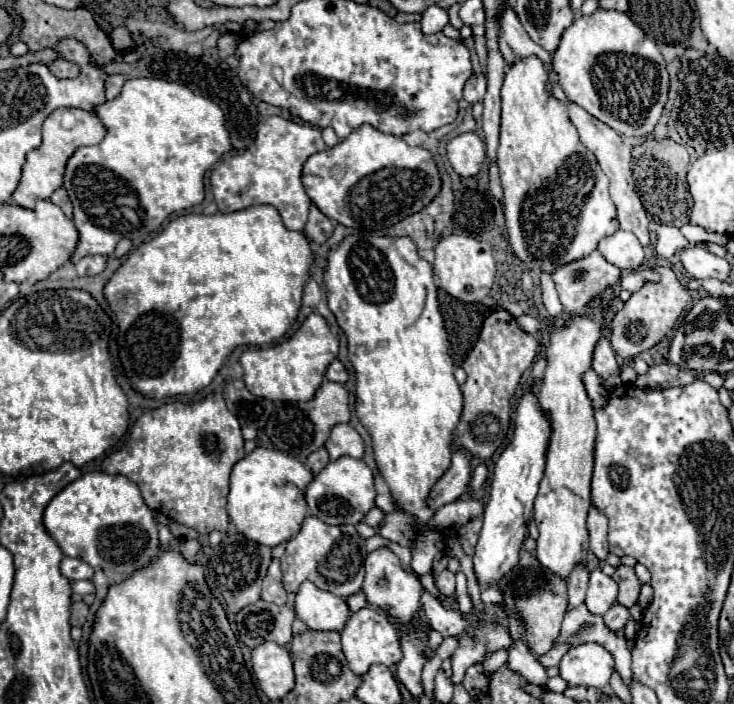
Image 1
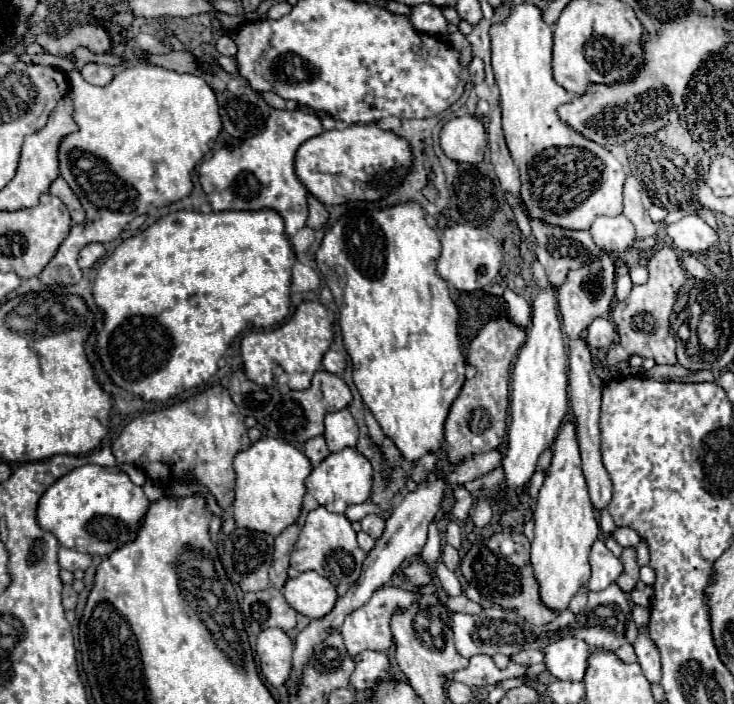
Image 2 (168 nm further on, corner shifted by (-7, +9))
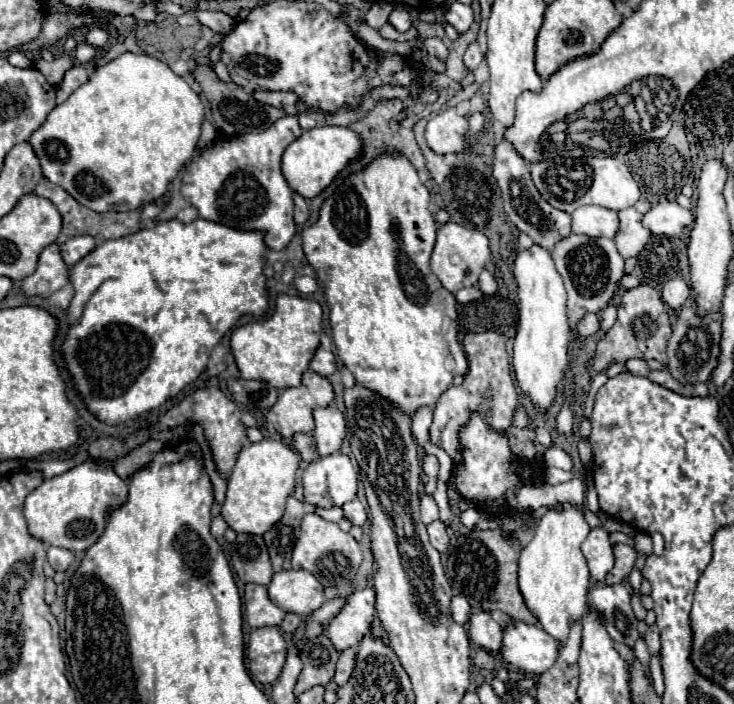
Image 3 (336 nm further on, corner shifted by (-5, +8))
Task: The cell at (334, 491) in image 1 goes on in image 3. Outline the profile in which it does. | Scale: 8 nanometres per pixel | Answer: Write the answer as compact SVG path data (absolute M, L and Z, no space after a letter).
M345 454L313 460L303 472L305 502L311 506L343 506L357 494L357 472Z

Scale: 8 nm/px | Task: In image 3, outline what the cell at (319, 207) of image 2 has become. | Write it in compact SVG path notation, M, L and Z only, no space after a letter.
M293 194L293 202L295 202L295 222L301 226L307 222L311 210L309 210L309 204L305 202L305 198L299 194Z

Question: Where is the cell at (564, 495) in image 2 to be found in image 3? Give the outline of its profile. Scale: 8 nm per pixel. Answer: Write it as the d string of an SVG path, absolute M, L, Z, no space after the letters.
M563 504L563 512L549 510L545 516L541 516L533 540L519 556L519 590L523 600L539 620L541 628L553 636L559 646L565 644L571 624L587 610L589 570L581 552L581 544L587 534L589 526L583 518L583 512L571 504Z

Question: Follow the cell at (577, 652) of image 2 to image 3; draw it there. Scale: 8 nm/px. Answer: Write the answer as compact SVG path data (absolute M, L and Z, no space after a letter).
M511 620L501 628L501 632L503 640L499 656L507 664L519 670L523 668L531 674L543 674L557 660L557 642L549 638L549 634L545 634L545 630L541 630L539 626Z

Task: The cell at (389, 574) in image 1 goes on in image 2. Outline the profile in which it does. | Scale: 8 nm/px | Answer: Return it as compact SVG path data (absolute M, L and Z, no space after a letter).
M367 515L363 521L361 521L361 527L367 535L371 535L373 539L381 539L383 533L385 533L385 519L377 517L377 515Z

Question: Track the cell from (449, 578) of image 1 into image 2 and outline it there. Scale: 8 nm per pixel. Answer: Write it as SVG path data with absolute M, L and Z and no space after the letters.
M445 545L445 547L443 547L443 557L441 557L441 561L443 561L451 571L455 571L455 569L459 567L459 563L461 563L459 553L457 553L451 545Z

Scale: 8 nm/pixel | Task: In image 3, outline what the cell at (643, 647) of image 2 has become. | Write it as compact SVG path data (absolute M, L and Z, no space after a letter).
M657 624L649 626L649 630L647 630L647 634L643 636L643 640L647 642L651 654L659 654L659 650L661 650L661 636L659 636L659 628L657 628Z

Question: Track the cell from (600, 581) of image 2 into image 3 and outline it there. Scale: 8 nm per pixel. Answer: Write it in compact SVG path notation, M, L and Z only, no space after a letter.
M591 528L581 550L587 558L591 578L601 582L605 578L605 574L613 568L613 548L611 548L607 530L605 528Z

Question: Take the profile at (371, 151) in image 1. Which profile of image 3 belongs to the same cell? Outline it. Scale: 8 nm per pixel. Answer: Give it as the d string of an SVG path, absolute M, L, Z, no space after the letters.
M315 126L305 130L297 140L293 140L287 150L283 152L281 172L289 184L289 188L303 198L313 198L321 190L325 190L333 178L359 156L361 152L361 138L349 128L343 126Z

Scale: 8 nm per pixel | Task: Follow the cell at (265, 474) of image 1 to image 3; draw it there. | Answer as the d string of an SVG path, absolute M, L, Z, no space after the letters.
M263 438L261 442L245 444L229 476L227 498L221 504L221 516L229 528L243 534L265 534L275 522L279 522L285 510L285 500L293 494L297 468L299 456L281 440Z

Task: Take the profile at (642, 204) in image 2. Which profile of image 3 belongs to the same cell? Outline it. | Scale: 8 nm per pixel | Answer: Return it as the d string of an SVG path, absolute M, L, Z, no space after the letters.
M625 208L617 212L619 216L619 230L615 234L617 250L623 258L637 256L649 242L651 232L641 226L641 214L635 208Z

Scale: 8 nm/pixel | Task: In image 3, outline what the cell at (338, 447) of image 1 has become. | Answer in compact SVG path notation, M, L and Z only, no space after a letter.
M337 406L315 408L313 418L315 418L313 438L315 438L317 454L329 456L333 452L339 452L341 442L347 434L347 424L345 424L345 418L339 412L339 408Z

